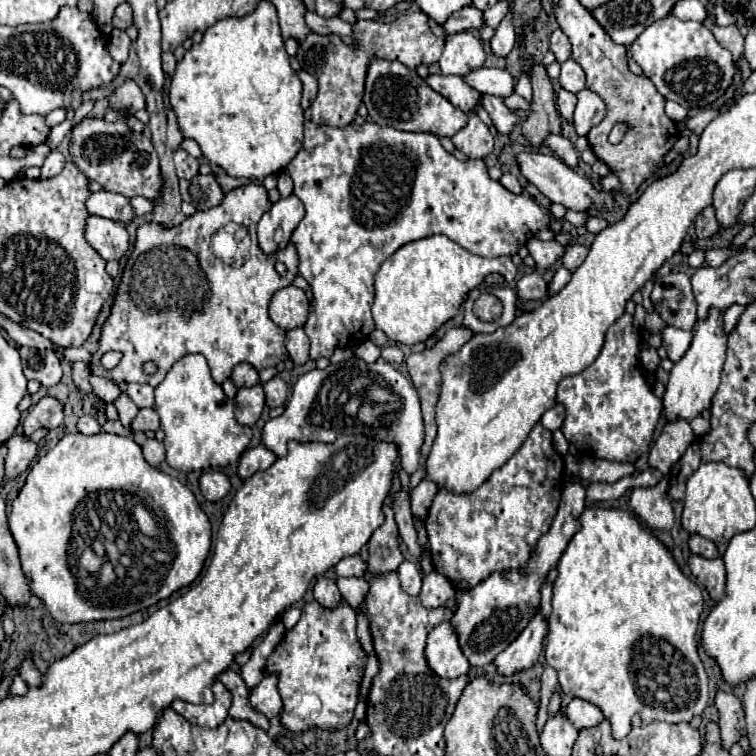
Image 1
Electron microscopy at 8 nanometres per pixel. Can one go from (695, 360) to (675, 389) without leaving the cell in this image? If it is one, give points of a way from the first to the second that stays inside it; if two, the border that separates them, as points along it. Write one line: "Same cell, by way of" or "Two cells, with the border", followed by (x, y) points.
Same cell, by way of (681, 373)

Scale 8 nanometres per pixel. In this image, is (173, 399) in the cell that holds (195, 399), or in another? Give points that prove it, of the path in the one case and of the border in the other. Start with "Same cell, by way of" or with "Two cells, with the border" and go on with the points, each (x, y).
Same cell, by way of (180, 388)

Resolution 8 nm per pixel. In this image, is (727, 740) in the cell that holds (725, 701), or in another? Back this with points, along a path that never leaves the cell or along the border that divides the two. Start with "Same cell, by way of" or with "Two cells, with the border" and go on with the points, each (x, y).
Same cell, by way of (730, 721)

